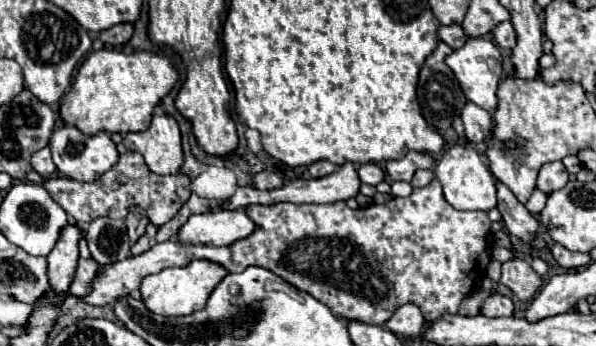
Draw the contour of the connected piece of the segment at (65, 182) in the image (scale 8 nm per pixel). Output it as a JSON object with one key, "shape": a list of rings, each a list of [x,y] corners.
{"shape":[[[126,152],[120,154],[118,162],[94,182],[80,182],[72,178],[50,178],[44,182],[44,188],[52,194],[52,198],[56,198],[56,202],[66,210],[66,214],[72,216],[82,226],[86,226],[92,218],[98,216],[126,218],[128,208],[140,206],[146,212],[148,220],[156,228],[160,228],[168,220],[172,220],[178,214],[178,210],[184,206],[184,202],[190,198],[192,194],[190,184],[192,184],[190,178],[182,172],[158,176],[148,170],[142,154]]]}

